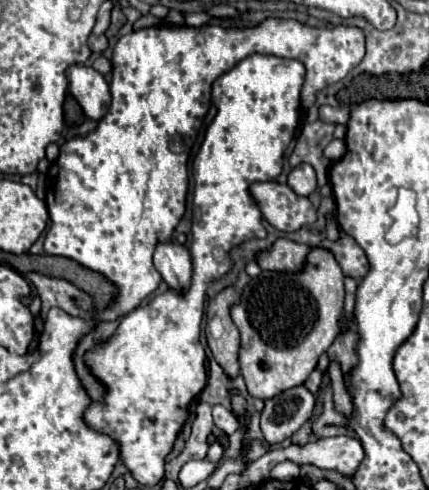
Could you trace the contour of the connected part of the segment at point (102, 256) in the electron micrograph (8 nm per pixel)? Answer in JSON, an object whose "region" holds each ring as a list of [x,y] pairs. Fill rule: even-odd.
{"region":[[[267,17],[257,27],[221,27],[221,25],[155,25],[123,35],[113,49],[113,79],[111,79],[111,107],[97,123],[97,129],[83,139],[71,139],[61,145],[59,159],[49,167],[47,175],[47,209],[51,227],[45,235],[45,251],[49,255],[63,255],[81,265],[103,273],[119,289],[115,305],[101,317],[117,319],[139,305],[161,283],[159,271],[153,267],[153,251],[159,243],[169,243],[171,235],[185,213],[187,195],[187,161],[191,153],[191,137],[201,129],[207,107],[211,105],[213,81],[233,69],[237,61],[251,53],[299,59],[307,73],[301,89],[301,107],[309,109],[315,95],[341,81],[365,55],[365,39],[359,27],[307,27],[297,19]]]}

